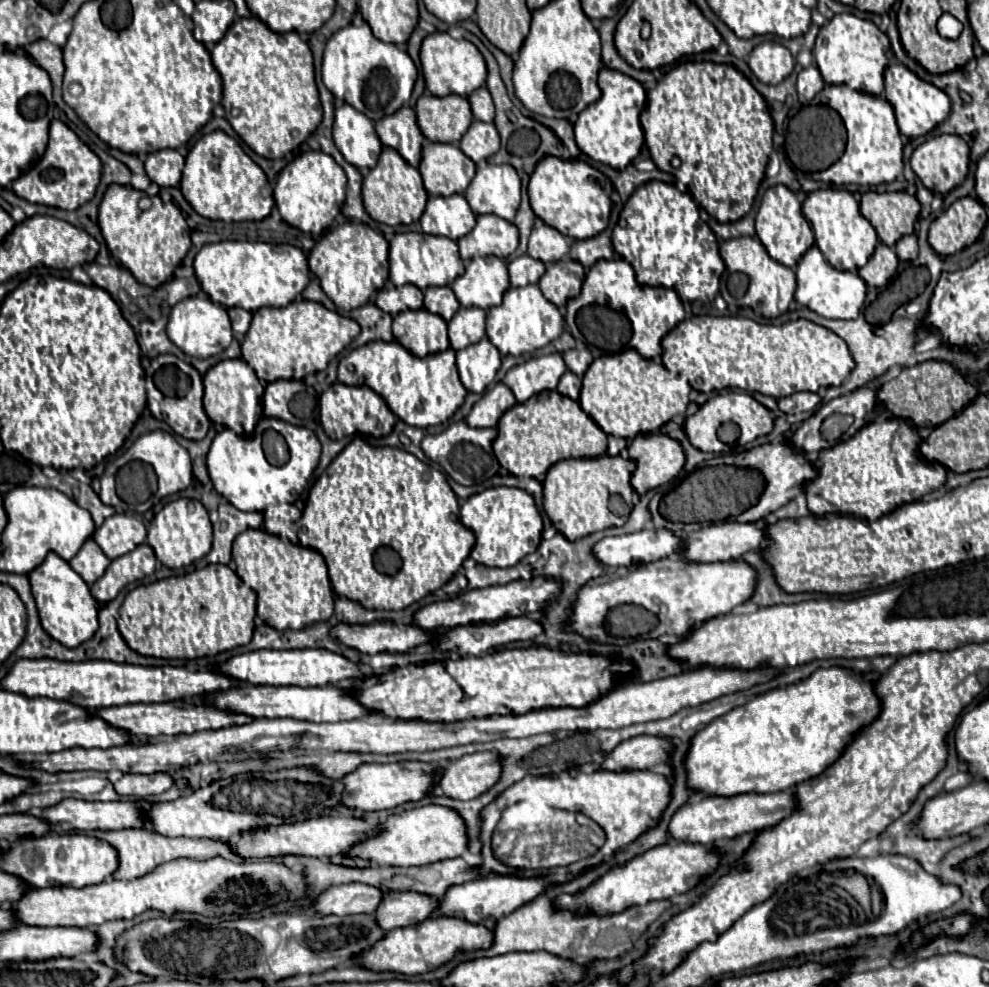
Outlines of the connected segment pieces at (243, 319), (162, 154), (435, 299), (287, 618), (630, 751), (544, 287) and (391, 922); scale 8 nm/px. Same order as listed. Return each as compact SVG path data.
M229 308L229 318L231 318L231 324L233 324L233 332L237 338L243 338L249 330L249 324L251 324L251 312L243 310L243 308Z
M159 150L159 152L151 152L147 156L145 172L161 188L179 186L183 164L185 164L185 160L177 150Z
M433 286L425 290L425 308L449 322L459 310L459 302L449 286Z
M245 530L233 542L233 562L239 578L257 594L257 616L275 630L301 630L309 624L329 620L333 614L333 590L327 576L325 560L319 552L291 544L279 536L267 534L265 530Z
M635 736L633 740L621 742L605 760L599 764L603 770L649 770L655 764L665 764L669 758L671 742L655 736Z
M565 256L557 264L549 264L545 276L539 280L539 288L543 296L555 306L565 306L567 300L581 292L581 284L585 280L585 270L581 264Z
M387 892L375 910L379 928L393 930L423 922L437 910L437 900L417 892Z

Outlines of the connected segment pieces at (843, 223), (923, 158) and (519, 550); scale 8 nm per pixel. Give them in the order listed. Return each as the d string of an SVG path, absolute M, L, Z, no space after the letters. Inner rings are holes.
M829 188L807 194L803 202L803 216L809 220L815 232L817 248L823 252L823 256L829 260L833 268L857 272L857 268L867 264L877 244L877 232L869 224L869 220L861 216L857 200L847 190Z
M955 134L935 136L923 142L919 148L915 148L911 156L911 166L913 166L913 172L921 178L921 182L931 192L947 194L949 190L959 186L969 172L969 144L961 136L955 136Z
M489 488L473 494L461 506L461 524L475 534L475 548L471 558L489 568L509 568L523 556L537 550L541 544L543 522L531 494L521 488Z

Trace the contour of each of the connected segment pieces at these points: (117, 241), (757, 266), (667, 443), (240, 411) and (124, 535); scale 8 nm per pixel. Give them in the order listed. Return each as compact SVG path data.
M111 184L103 196L103 202L99 206L99 228L101 234L113 254L141 284L145 286L161 286L165 280L171 278L173 270L179 266L179 262L185 258L185 254L191 248L191 230L181 214L181 210L171 204L163 202L159 196L151 198L151 208L141 210L139 200L143 198L143 192L131 188L131 186L119 186Z
M741 236L737 240L725 240L721 242L721 258L725 264L725 271L729 272L745 272L751 278L751 286L747 290L747 294L743 296L743 302L738 300L738 305L748 307L757 312L763 318L777 318L783 312L787 312L791 300L793 300L793 292L795 292L795 272L793 268L787 268L779 262L775 262L765 246L761 244L759 238L749 238L749 236Z
M641 434L629 446L629 458L637 464L631 486L637 494L661 488L685 466L681 444L665 434Z
M221 360L215 364L203 378L205 384L205 412L207 416L223 428L233 432L253 432L257 420L263 416L262 397L265 387L260 382L253 368L245 360Z
M113 514L101 528L97 528L93 540L101 546L107 558L115 560L143 544L147 540L147 528L131 514Z

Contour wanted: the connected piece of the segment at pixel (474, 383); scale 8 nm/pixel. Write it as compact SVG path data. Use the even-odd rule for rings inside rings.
M487 338L477 344L471 344L457 352L457 368L463 386L469 392L483 394L485 388L493 382L501 366L501 354Z

